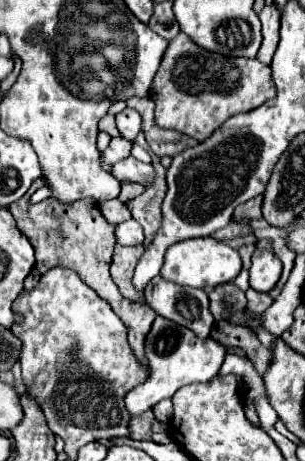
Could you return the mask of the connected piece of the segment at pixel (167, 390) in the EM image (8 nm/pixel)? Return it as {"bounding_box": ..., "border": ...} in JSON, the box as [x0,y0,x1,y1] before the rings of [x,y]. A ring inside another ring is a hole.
{"bounding_box":[127,316,227,416],"border":[[[157,316],[145,340],[145,352],[147,352],[151,376],[147,378],[147,382],[139,384],[135,390],[127,394],[127,410],[131,412],[131,416],[153,408],[157,402],[165,398],[171,398],[179,388],[187,384],[209,382],[211,378],[215,378],[225,360],[227,348],[213,338],[201,340],[189,328],[177,326],[175,322],[169,322],[167,318]]]}

